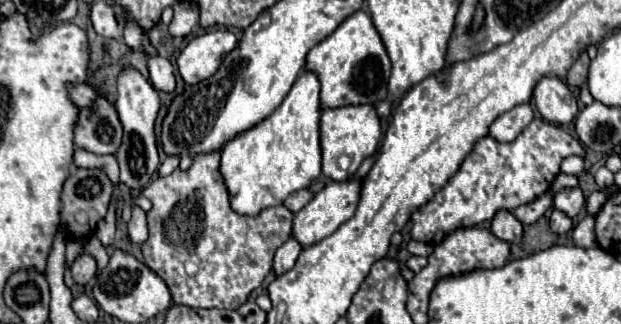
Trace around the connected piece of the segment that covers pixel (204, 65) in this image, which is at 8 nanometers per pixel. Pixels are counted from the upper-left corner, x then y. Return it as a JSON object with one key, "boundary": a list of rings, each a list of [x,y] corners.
{"boundary":[[[211,30],[193,38],[177,56],[177,72],[185,84],[197,84],[215,74],[223,56],[235,48],[237,38],[229,30]]]}

